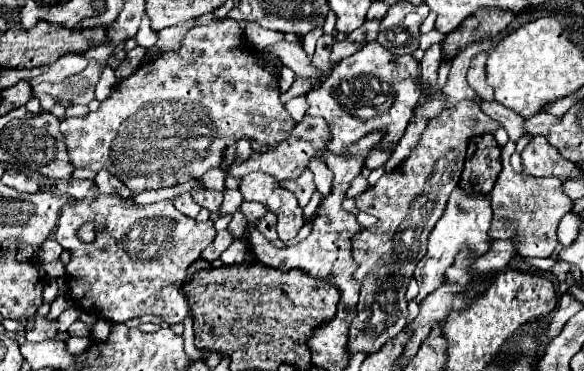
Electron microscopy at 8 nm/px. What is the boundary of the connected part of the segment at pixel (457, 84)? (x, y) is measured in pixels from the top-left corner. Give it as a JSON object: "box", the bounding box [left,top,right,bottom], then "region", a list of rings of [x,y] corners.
{"box":[443,41,493,109],"region":[[[481,41],[481,45],[469,45],[469,49],[463,49],[463,53],[459,57],[455,57],[451,61],[451,71],[449,71],[449,77],[447,77],[447,85],[443,89],[445,93],[445,99],[447,99],[447,109],[451,105],[457,105],[459,101],[463,99],[475,99],[477,93],[467,85],[467,69],[469,69],[469,63],[471,59],[477,55],[477,53],[487,53],[493,49],[493,41]]]}

